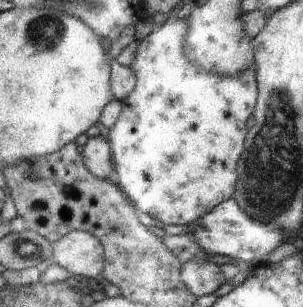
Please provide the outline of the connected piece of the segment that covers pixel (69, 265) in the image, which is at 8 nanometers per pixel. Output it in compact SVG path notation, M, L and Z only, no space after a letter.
M73 230L52 245L52 257L55 263L66 269L71 276L86 277L86 283L89 283L89 277L93 277L93 284L95 284L95 277L103 271L105 265L103 244L96 236L89 232Z

